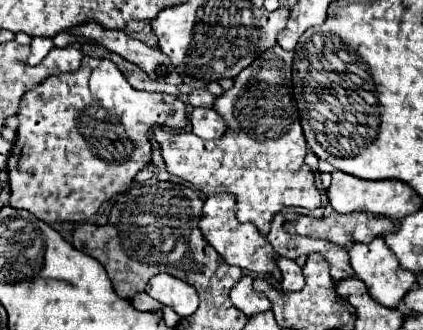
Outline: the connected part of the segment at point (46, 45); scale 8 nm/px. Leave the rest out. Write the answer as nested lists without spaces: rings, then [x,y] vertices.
[[[35,37],[31,43],[31,55],[27,59],[29,65],[39,65],[41,59],[53,49],[53,41],[51,39],[43,39],[43,37]]]

